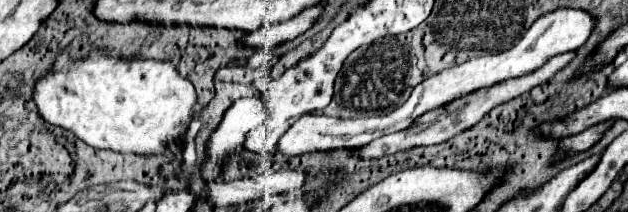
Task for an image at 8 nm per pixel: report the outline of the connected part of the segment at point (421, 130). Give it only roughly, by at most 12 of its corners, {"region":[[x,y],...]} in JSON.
{"region":[[557,55],[531,75],[509,79],[421,115],[407,131],[359,147],[381,159],[445,143],[493,107],[545,83],[573,57]]}

